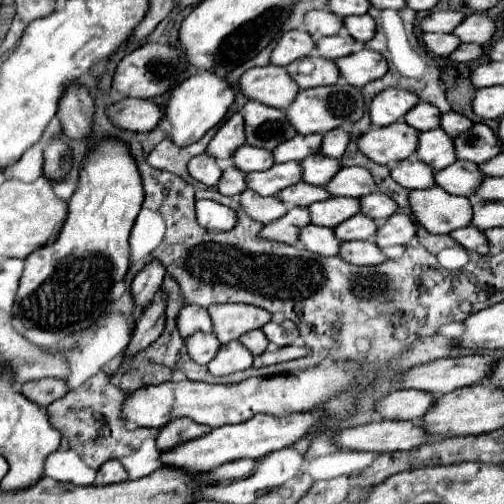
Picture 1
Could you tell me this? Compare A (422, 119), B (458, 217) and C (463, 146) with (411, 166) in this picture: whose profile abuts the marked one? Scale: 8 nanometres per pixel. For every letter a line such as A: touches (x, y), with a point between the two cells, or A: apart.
A: apart
B: touches (422, 188)
C: apart

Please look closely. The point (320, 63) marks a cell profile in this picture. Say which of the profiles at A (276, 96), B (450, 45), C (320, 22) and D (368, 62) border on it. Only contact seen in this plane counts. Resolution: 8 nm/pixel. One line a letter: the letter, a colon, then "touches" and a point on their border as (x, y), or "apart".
A: touches (292, 79)
B: apart
C: apart
D: touches (337, 67)

